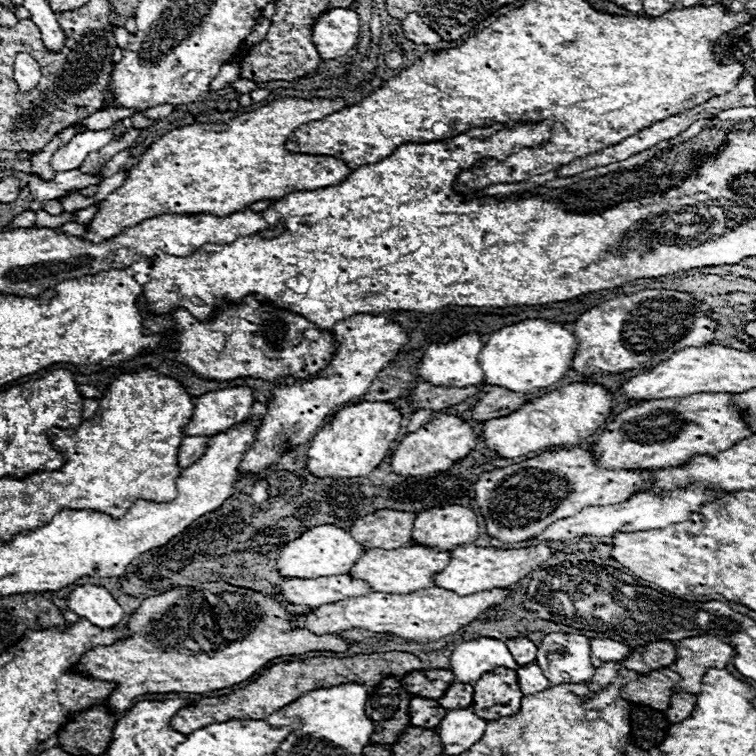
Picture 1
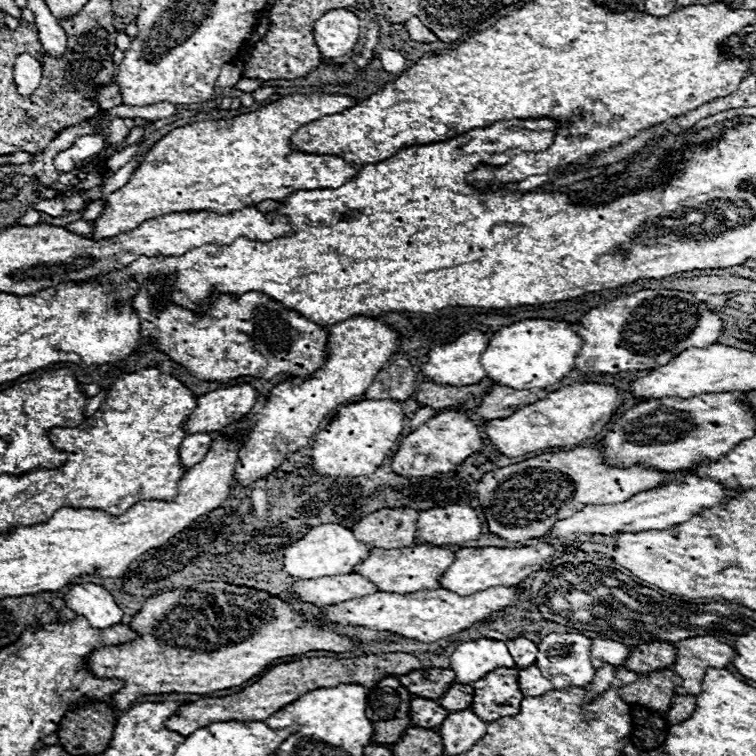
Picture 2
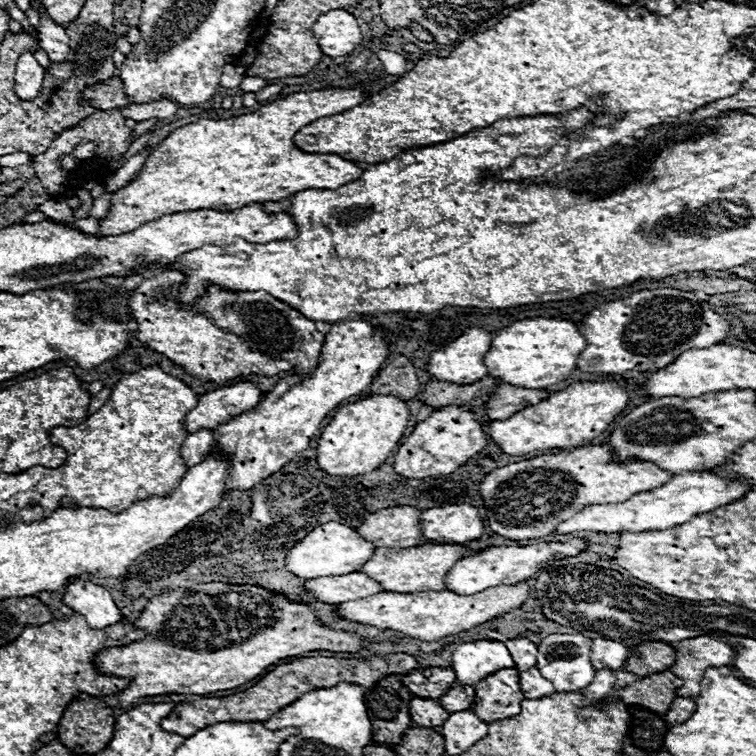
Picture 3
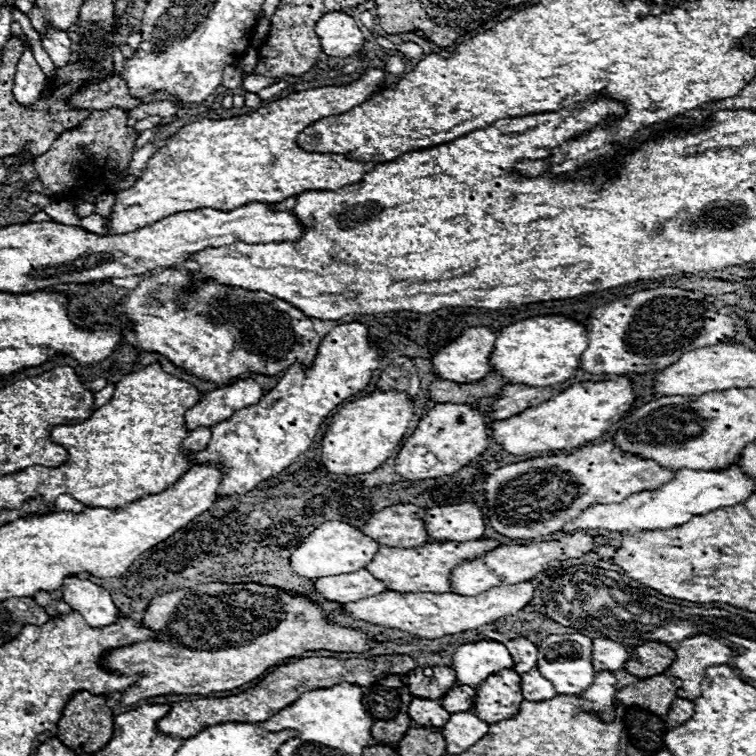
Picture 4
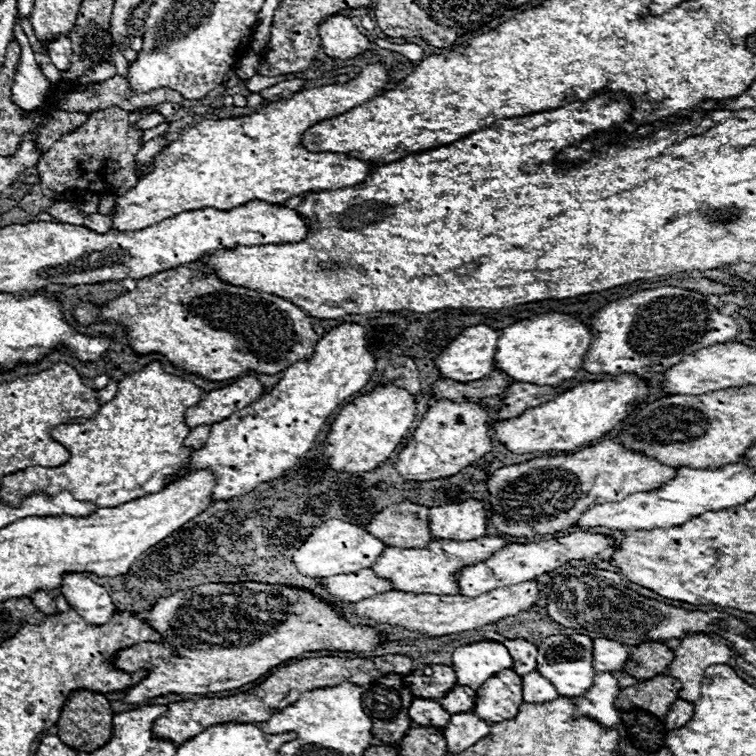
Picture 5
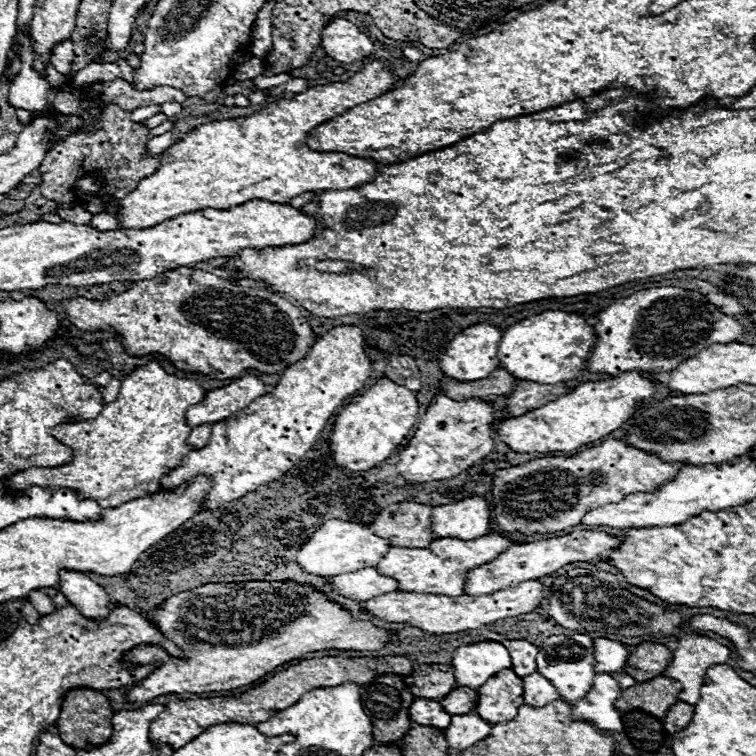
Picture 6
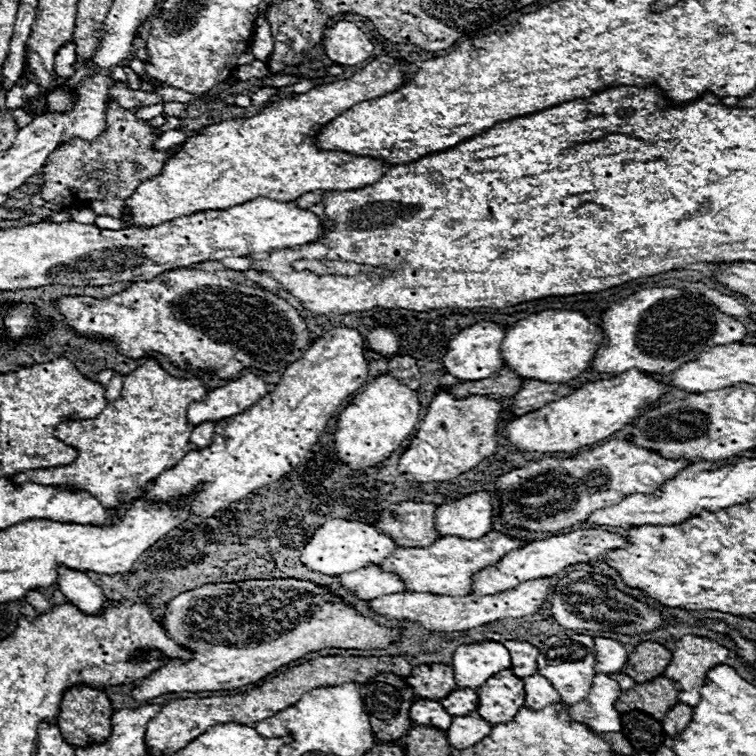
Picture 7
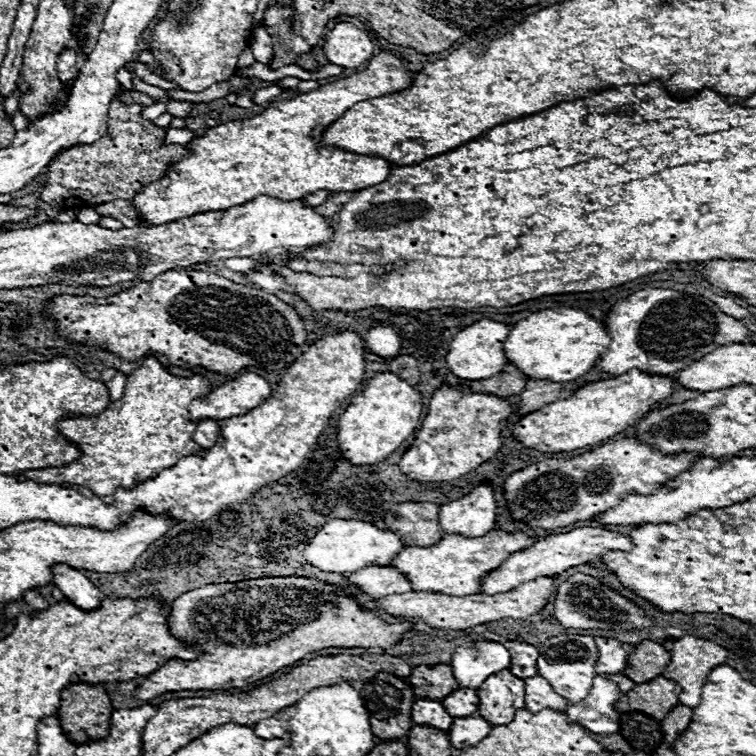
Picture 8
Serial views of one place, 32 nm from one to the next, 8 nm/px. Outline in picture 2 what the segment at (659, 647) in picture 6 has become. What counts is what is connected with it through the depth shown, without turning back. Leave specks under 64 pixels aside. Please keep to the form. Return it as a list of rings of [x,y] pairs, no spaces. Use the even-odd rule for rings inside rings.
[[[656,642],[636,646],[622,666],[636,674],[648,674],[668,668],[670,664],[674,664],[674,660],[676,660],[676,648],[668,642]]]

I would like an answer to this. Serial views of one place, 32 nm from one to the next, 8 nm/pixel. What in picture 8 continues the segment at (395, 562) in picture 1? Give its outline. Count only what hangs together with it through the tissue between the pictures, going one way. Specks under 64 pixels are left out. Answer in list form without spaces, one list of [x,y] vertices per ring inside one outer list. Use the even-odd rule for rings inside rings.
[[[490,530],[488,534],[480,538],[464,538],[456,534],[446,534],[438,544],[432,546],[408,546],[402,552],[396,554],[386,566],[396,568],[402,572],[414,592],[438,592],[448,596],[468,596],[478,592],[478,580],[484,572],[490,572],[492,568],[498,568],[512,552],[518,552],[520,548],[528,548],[538,538],[526,536],[524,532],[502,532],[502,530]]]

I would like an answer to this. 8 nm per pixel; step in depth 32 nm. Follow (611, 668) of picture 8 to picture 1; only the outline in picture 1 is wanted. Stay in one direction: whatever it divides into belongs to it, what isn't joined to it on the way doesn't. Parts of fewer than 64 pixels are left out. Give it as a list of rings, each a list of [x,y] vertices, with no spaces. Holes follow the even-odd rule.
[[[592,638],[590,640],[590,656],[592,656],[592,664],[598,668],[604,662],[620,662],[630,654],[630,648],[622,642],[610,640],[610,638]]]

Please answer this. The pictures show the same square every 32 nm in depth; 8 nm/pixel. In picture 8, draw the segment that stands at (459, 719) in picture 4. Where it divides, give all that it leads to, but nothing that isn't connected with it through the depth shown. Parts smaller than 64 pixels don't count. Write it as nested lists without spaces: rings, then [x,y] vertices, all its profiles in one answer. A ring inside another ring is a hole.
[[[466,716],[454,718],[452,726],[448,728],[448,740],[454,748],[470,748],[478,744],[482,738],[490,734],[492,726],[482,716]]]

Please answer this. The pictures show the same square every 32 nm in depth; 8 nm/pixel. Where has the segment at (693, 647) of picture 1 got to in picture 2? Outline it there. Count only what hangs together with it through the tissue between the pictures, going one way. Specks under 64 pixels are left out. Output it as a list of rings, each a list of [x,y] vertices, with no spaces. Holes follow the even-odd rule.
[[[696,636],[686,638],[674,644],[676,646],[676,662],[670,666],[682,678],[682,684],[676,686],[676,692],[700,694],[700,684],[706,668],[726,668],[736,652],[716,640],[714,636]]]

